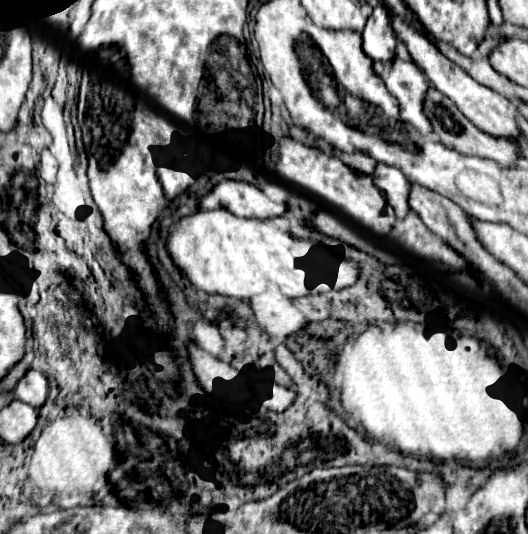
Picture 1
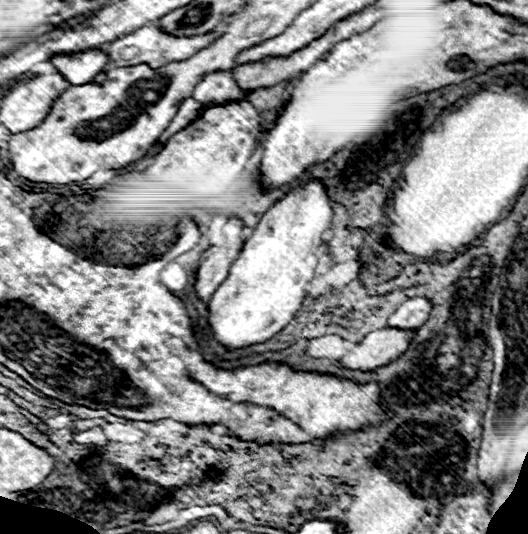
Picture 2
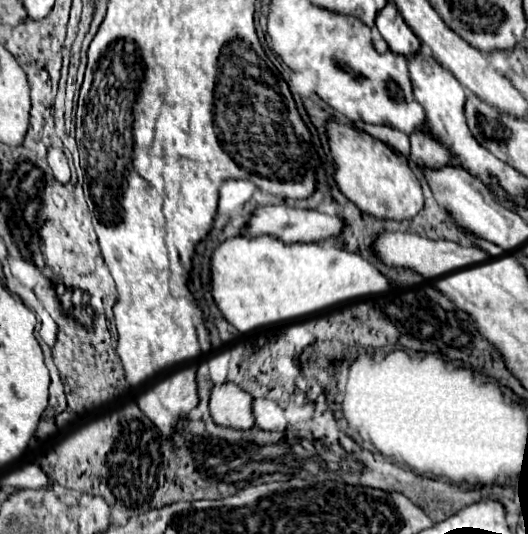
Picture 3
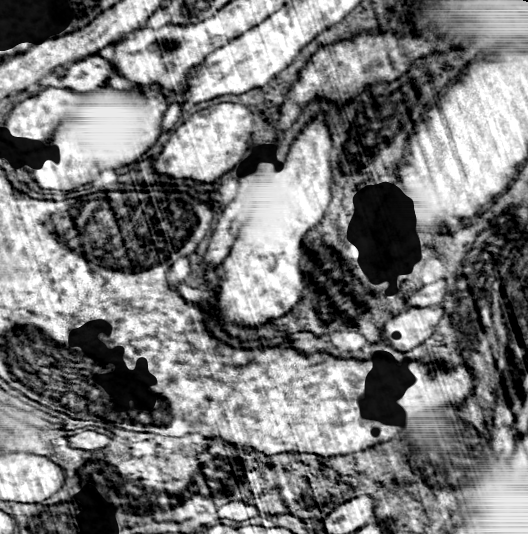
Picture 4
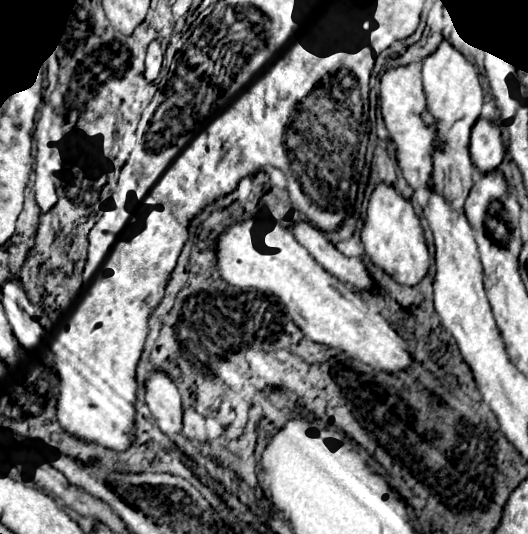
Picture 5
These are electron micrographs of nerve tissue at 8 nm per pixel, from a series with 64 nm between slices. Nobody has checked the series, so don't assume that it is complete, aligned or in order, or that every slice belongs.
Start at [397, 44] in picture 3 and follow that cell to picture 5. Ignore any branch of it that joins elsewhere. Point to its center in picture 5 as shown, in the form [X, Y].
[487, 151]

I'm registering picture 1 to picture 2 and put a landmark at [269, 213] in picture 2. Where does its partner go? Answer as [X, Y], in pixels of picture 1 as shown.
[321, 235]

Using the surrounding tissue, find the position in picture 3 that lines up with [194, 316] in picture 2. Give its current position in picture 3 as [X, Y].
[206, 233]

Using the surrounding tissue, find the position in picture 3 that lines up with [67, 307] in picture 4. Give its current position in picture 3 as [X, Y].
[167, 98]

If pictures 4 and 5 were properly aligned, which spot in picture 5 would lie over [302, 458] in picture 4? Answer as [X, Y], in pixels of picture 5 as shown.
[81, 268]

